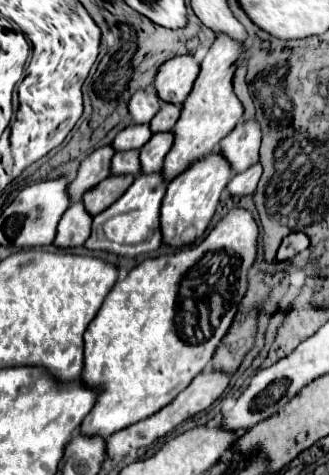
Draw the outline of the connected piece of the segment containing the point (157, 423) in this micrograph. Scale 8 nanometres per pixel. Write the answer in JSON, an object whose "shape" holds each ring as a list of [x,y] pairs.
{"shape":[[[203,371],[203,373],[199,373],[199,375],[191,381],[191,385],[189,385],[185,391],[181,391],[181,393],[179,393],[169,405],[165,405],[161,411],[157,411],[155,415],[151,415],[151,417],[147,417],[147,419],[143,419],[143,421],[131,425],[131,427],[127,427],[127,429],[123,429],[123,431],[113,433],[113,435],[109,437],[109,441],[107,441],[105,457],[107,457],[107,459],[123,459],[123,457],[125,457],[127,453],[131,453],[133,449],[149,447],[153,441],[157,441],[157,439],[165,437],[167,433],[171,433],[171,431],[173,431],[179,423],[183,423],[185,419],[189,419],[189,417],[197,415],[199,411],[207,409],[207,407],[225,391],[227,383],[229,383],[229,377],[227,377],[227,375],[221,375],[221,373],[215,373],[215,371]]]}

